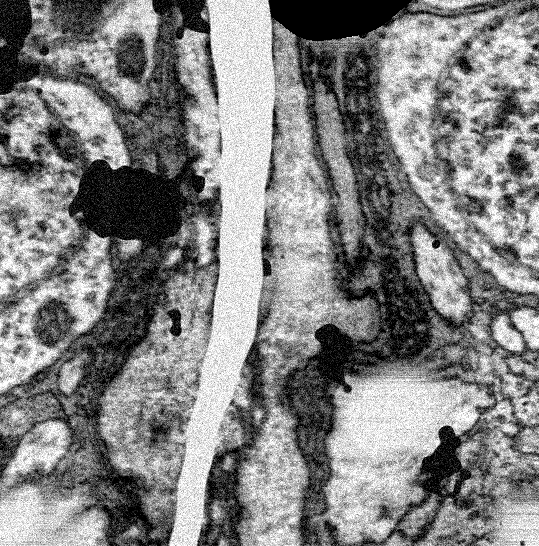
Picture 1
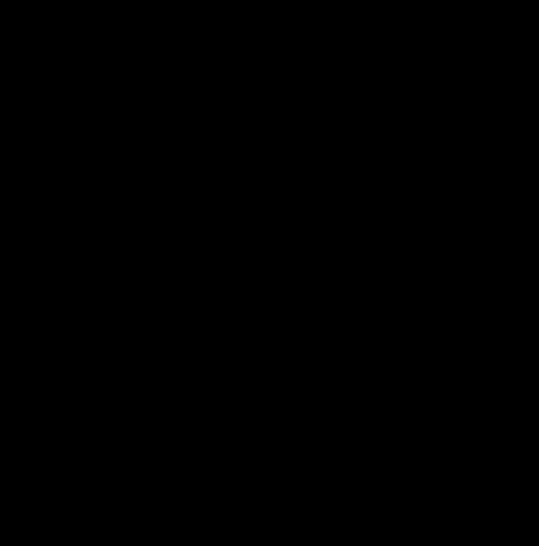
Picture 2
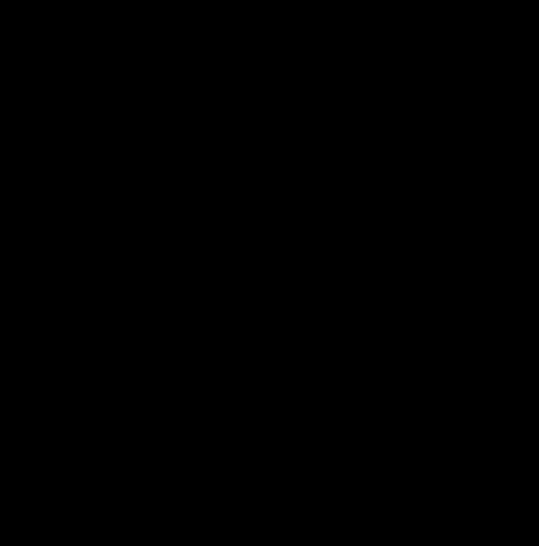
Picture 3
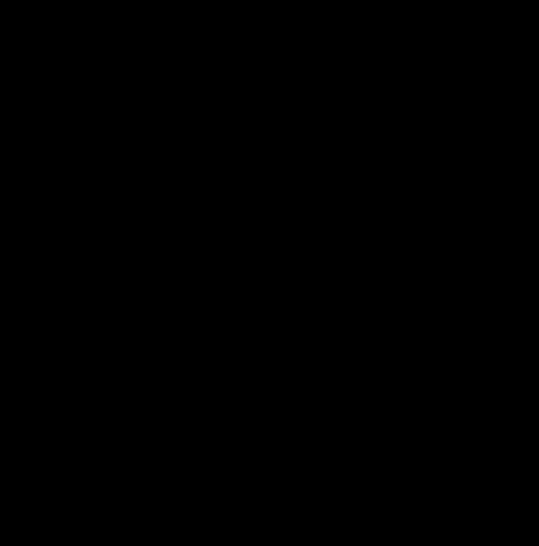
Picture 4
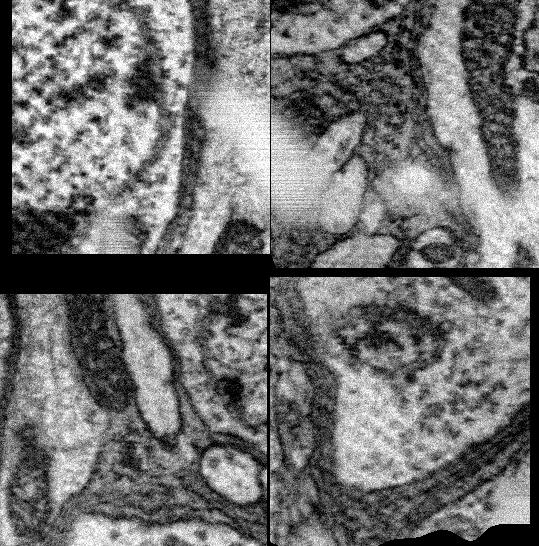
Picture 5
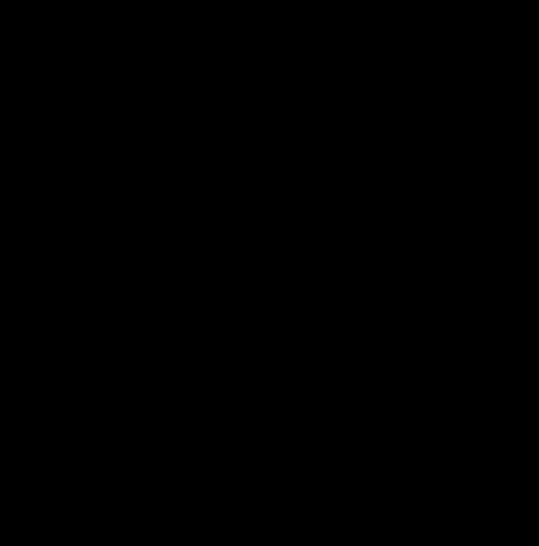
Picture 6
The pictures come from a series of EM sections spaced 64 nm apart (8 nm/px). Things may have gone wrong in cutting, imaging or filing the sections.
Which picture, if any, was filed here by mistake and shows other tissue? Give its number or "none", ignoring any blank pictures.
none

